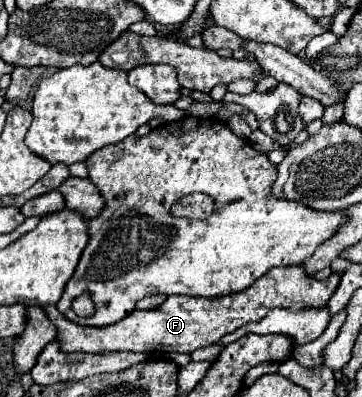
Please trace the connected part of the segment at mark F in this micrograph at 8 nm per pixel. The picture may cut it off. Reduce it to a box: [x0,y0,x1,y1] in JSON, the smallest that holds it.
[44,265,340,353]

